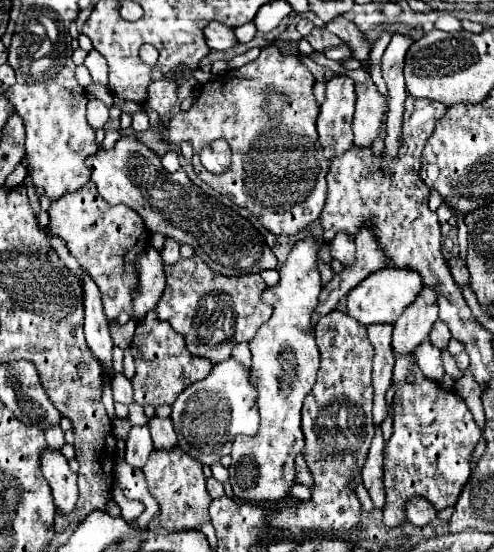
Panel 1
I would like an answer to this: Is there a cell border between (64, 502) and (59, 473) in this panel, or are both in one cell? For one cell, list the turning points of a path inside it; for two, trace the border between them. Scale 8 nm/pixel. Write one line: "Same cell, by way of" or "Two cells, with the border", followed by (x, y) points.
Same cell, by way of (63, 502)

